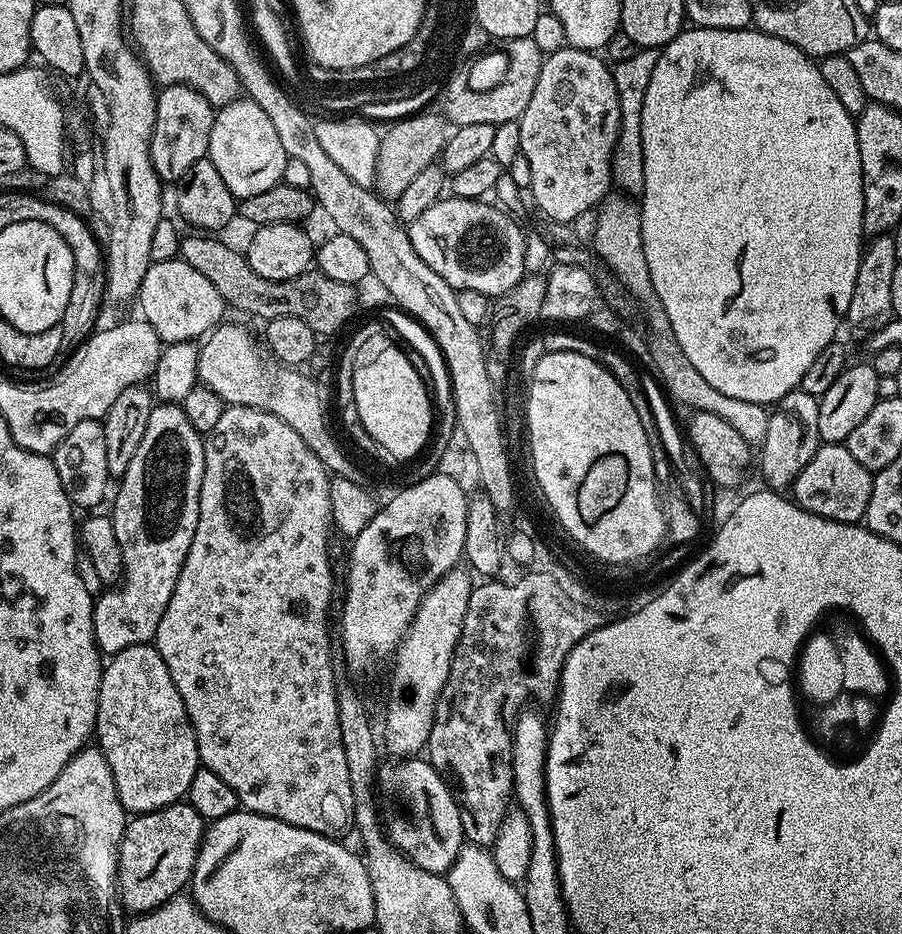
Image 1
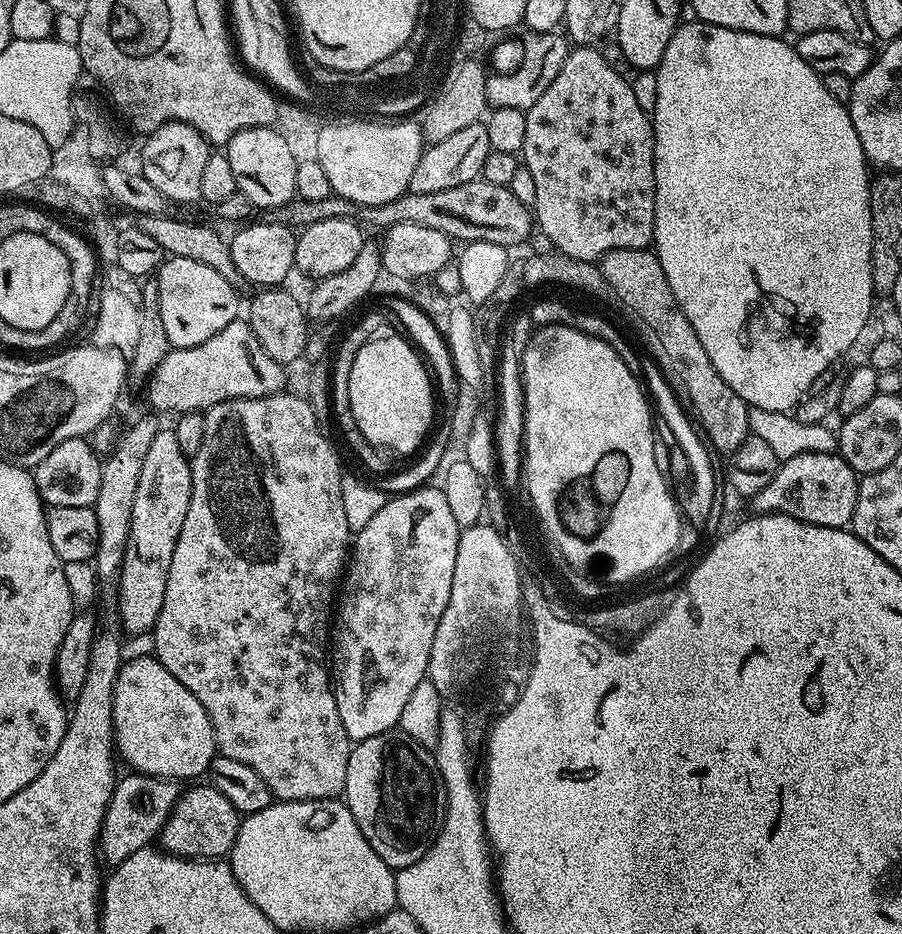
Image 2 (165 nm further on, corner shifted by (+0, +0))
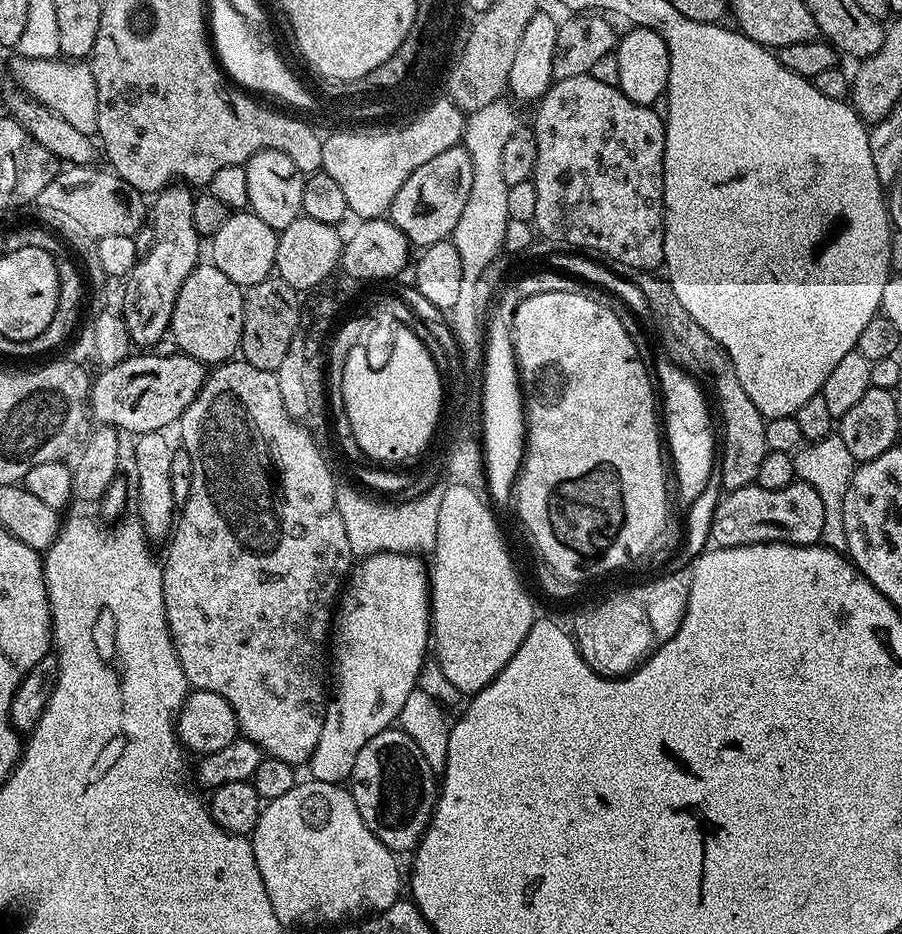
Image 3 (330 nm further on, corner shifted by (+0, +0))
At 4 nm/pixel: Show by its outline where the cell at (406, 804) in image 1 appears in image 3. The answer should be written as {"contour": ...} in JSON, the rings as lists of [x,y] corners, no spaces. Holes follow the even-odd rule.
{"contour":[[[393,726],[382,730],[382,734],[374,734],[374,738],[370,738],[370,742],[366,742],[362,750],[358,750],[358,759],[354,761],[350,777],[350,791],[358,806],[358,814],[362,814],[362,822],[370,826],[374,838],[378,838],[378,842],[382,842],[382,846],[386,846],[391,852],[411,853],[424,839],[424,832],[432,823],[438,795],[438,776],[432,764],[422,758],[418,742],[414,742],[414,738],[410,738],[410,734],[406,734],[403,728]]]}

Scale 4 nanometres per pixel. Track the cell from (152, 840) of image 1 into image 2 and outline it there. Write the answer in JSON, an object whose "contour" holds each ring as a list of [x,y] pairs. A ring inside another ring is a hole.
{"contour":[[[200,783],[192,786],[197,788],[192,788],[189,792],[188,789],[181,791],[179,802],[174,806],[166,826],[160,831],[159,847],[165,853],[186,856],[190,860],[227,857],[234,846],[234,838],[238,836],[241,813],[236,812],[234,806],[230,806],[230,802],[222,794],[218,794],[218,790],[211,783]]]}

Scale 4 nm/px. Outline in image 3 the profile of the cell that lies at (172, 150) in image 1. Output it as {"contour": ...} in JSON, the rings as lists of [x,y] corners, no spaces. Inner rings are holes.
{"contour":[[[173,182],[155,193],[150,204],[150,227],[153,234],[152,249],[136,261],[134,270],[123,285],[123,317],[133,345],[156,344],[169,331],[174,314],[174,302],[182,282],[201,263],[201,236],[194,226],[196,196],[193,189],[183,182]]]}

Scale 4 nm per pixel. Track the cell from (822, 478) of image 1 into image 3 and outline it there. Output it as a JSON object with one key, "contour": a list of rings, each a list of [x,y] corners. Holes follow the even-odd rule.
{"contour":[[[793,482],[782,489],[768,490],[762,485],[747,484],[733,492],[724,492],[714,510],[711,543],[718,548],[733,548],[747,544],[819,544],[822,526],[826,522],[826,506],[818,498],[818,490],[803,482]]]}

